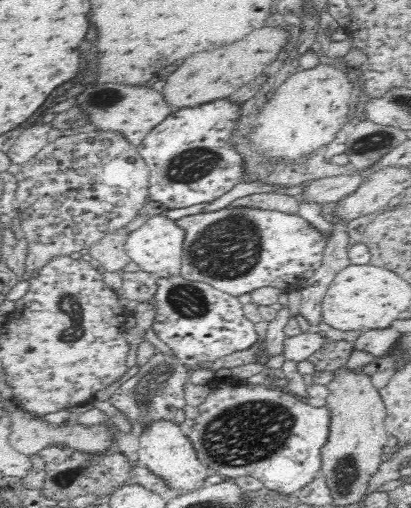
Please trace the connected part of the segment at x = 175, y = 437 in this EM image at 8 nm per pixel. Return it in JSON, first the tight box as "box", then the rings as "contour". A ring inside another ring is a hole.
{"box":[137,419,209,492],"contour":[[[157,419],[148,423],[144,431],[139,432],[139,448],[137,455],[139,465],[146,466],[154,475],[159,475],[169,488],[182,489],[184,492],[200,488],[200,481],[209,476],[206,465],[198,459],[197,451],[189,438],[173,420]]]}

